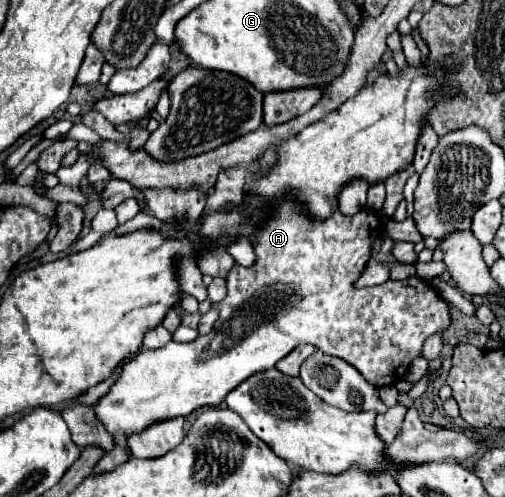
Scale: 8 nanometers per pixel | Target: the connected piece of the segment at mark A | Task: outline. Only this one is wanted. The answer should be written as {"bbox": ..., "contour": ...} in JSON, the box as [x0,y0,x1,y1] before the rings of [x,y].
{"bbox":[95,194,451,436],"contour":[[[283,194],[283,196],[275,198],[275,202],[271,204],[271,208],[263,214],[259,226],[257,226],[255,232],[251,234],[251,244],[253,244],[253,250],[255,250],[255,256],[257,256],[257,258],[255,258],[255,264],[249,266],[249,268],[245,268],[245,266],[241,266],[241,264],[235,264],[235,266],[231,268],[229,276],[227,276],[227,296],[225,296],[221,302],[213,302],[213,304],[211,304],[211,308],[213,308],[215,312],[219,312],[219,318],[217,318],[217,322],[215,322],[215,328],[213,328],[207,336],[197,336],[197,338],[195,338],[193,342],[189,342],[189,344],[175,344],[175,342],[169,342],[167,346],[157,348],[157,350],[147,350],[147,348],[143,348],[131,362],[127,362],[127,364],[123,366],[123,372],[121,372],[119,380],[117,380],[117,382],[111,386],[111,390],[95,404],[95,414],[97,414],[97,418],[105,424],[105,428],[107,428],[109,434],[127,434],[127,436],[131,436],[133,432],[141,432],[143,428],[147,428],[147,426],[153,424],[153,422],[167,420],[167,418],[175,418],[175,416],[187,416],[187,414],[191,414],[191,412],[193,412],[195,408],[199,408],[199,406],[219,406],[219,404],[225,400],[225,396],[227,396],[233,388],[237,388],[243,380],[247,380],[249,376],[253,376],[253,374],[257,374],[257,372],[263,372],[263,370],[273,368],[273,366],[275,366],[281,358],[285,358],[297,344],[311,344],[311,346],[319,348],[319,350],[325,352],[325,354],[331,354],[331,356],[337,356],[337,358],[347,360],[347,362],[353,364],[369,382],[377,384],[379,388],[381,388],[381,386],[391,386],[391,384],[395,384],[397,380],[403,378],[403,374],[407,372],[409,364],[411,364],[415,358],[421,356],[423,342],[425,342],[431,334],[435,334],[435,332],[447,328],[447,326],[451,324],[451,316],[449,316],[449,306],[447,306],[447,302],[437,294],[437,290],[435,290],[427,280],[423,280],[423,278],[419,278],[419,276],[405,278],[405,280],[387,280],[385,284],[369,286],[369,288],[357,288],[357,286],[355,286],[355,282],[359,280],[359,276],[363,274],[363,270],[365,270],[365,266],[367,266],[367,262],[369,262],[369,258],[371,258],[373,242],[375,242],[377,236],[381,236],[381,234],[383,234],[381,216],[375,214],[371,208],[363,208],[363,210],[359,210],[359,212],[353,214],[353,216],[343,216],[343,214],[339,212],[339,208],[337,208],[329,218],[317,220],[317,218],[313,218],[313,216],[305,210],[305,206],[303,206],[299,200],[295,200],[293,196]]]}

